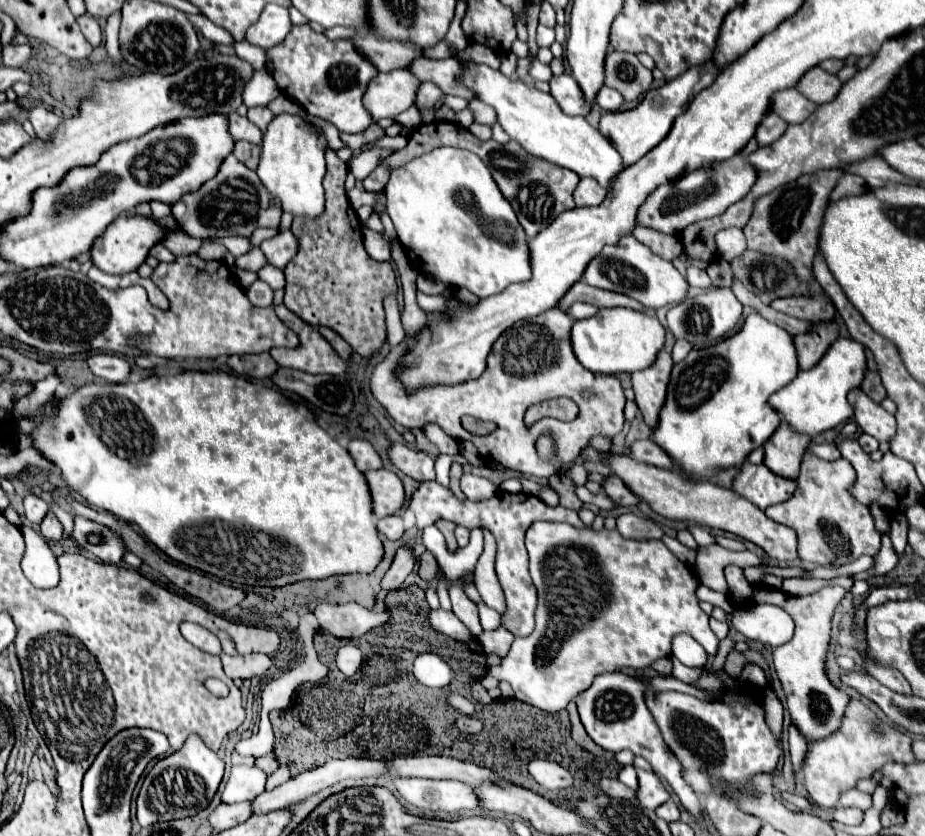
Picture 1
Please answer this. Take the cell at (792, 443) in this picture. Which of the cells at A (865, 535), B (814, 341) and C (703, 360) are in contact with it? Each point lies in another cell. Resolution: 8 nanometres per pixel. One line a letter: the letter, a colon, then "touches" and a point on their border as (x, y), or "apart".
A: touches (800, 463)
B: apart
C: touches (772, 434)

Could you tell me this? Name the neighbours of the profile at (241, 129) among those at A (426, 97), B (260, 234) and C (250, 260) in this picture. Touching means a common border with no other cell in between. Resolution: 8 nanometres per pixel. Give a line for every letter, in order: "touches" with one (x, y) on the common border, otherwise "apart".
A: apart
B: apart
C: apart

